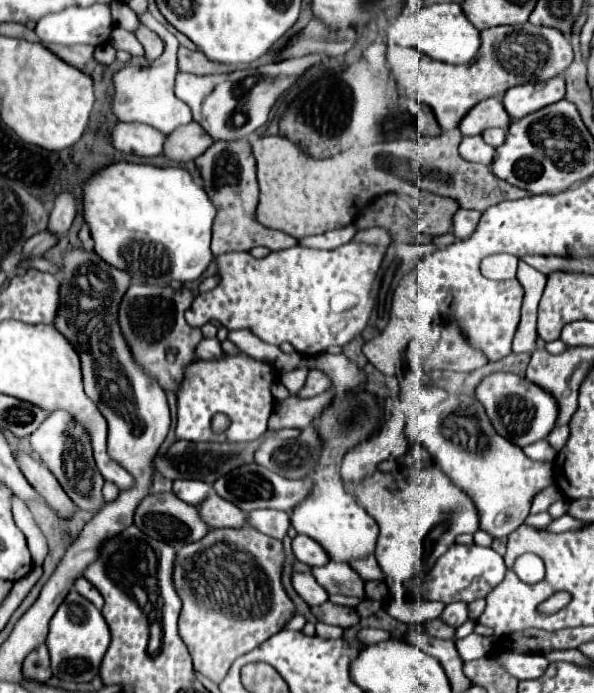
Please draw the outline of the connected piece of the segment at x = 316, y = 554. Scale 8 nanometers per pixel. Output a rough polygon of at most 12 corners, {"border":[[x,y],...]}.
{"border":[[298,534],[292,552],[302,564],[324,566],[330,558],[312,538]]}

